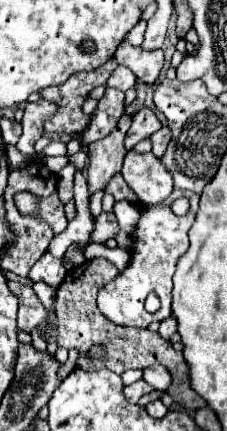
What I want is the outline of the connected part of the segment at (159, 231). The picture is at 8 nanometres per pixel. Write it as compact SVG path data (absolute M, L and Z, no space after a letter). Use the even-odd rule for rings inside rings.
M175 189L169 195L169 199L165 199L163 203L159 203L155 207L151 207L151 205L143 207L141 221L139 221L135 233L131 235L133 247L131 247L131 261L129 261L127 269L121 275L117 275L111 283L107 283L97 295L97 305L107 319L111 319L113 323L123 325L123 327L147 327L151 321L161 321L171 315L171 279L175 275L177 259L189 247L187 233L195 221L197 205L199 205L199 195L195 195L193 191ZM179 197L189 199L189 205L191 205L187 215L183 215L183 217L177 217L171 211L171 203ZM149 293L155 293L161 301L161 309L157 313L149 313L143 307Z

